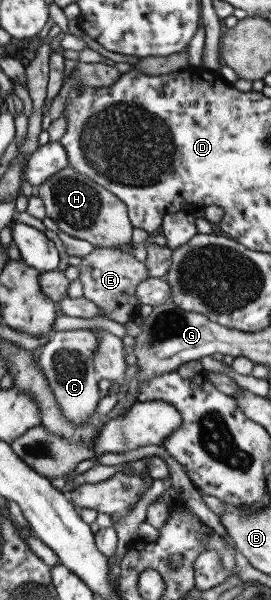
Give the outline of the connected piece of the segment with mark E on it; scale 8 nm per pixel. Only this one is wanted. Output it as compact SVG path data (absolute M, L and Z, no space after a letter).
M114 247L93 248L88 255L81 258L77 269L79 271L77 278L82 284L83 296L101 309L102 316L119 325L138 318L137 312L141 303L136 299L135 287L149 275L144 262L137 261L132 256L132 250L121 251Z

